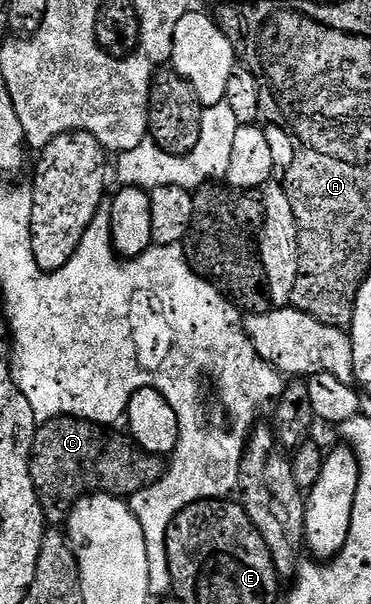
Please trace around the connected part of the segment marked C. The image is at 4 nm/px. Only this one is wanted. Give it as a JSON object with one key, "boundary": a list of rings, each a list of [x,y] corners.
{"boundary":[[[61,415],[59,419],[49,419],[41,422],[36,429],[32,442],[32,460],[30,461],[30,477],[34,481],[34,489],[40,498],[40,507],[44,510],[45,520],[49,524],[63,524],[68,512],[74,504],[86,495],[99,493],[129,497],[154,485],[163,476],[166,463],[159,454],[144,451],[139,443],[135,443],[127,434],[111,431],[111,426],[103,423],[92,423],[89,419],[74,419],[70,415]]]}

